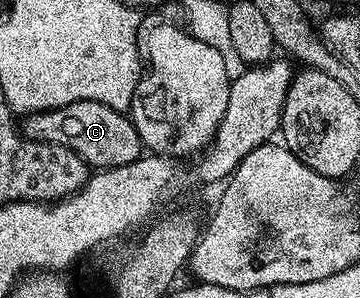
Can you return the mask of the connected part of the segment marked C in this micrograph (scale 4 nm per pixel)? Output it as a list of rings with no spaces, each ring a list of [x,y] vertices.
[[[72,101],[51,111],[33,111],[21,120],[20,130],[26,139],[72,149],[91,169],[128,165],[144,153],[142,138],[129,114],[112,109],[100,101]]]

